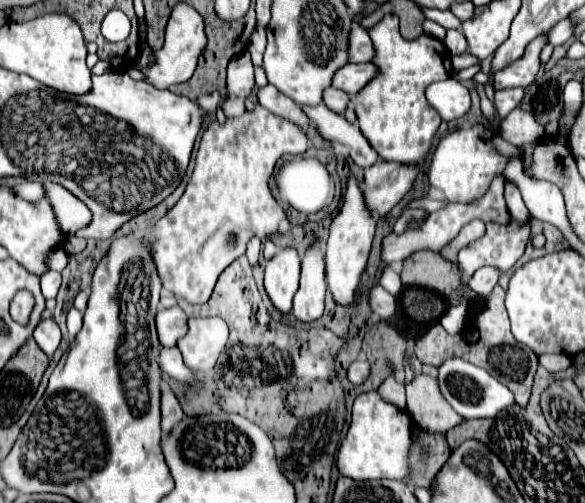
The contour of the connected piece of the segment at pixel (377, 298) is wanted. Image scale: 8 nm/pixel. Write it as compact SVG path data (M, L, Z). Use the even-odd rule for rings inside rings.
M372 286L368 290L368 300L370 300L372 312L378 314L382 320L394 318L396 310L398 310L398 300L392 294L388 294L382 286Z

